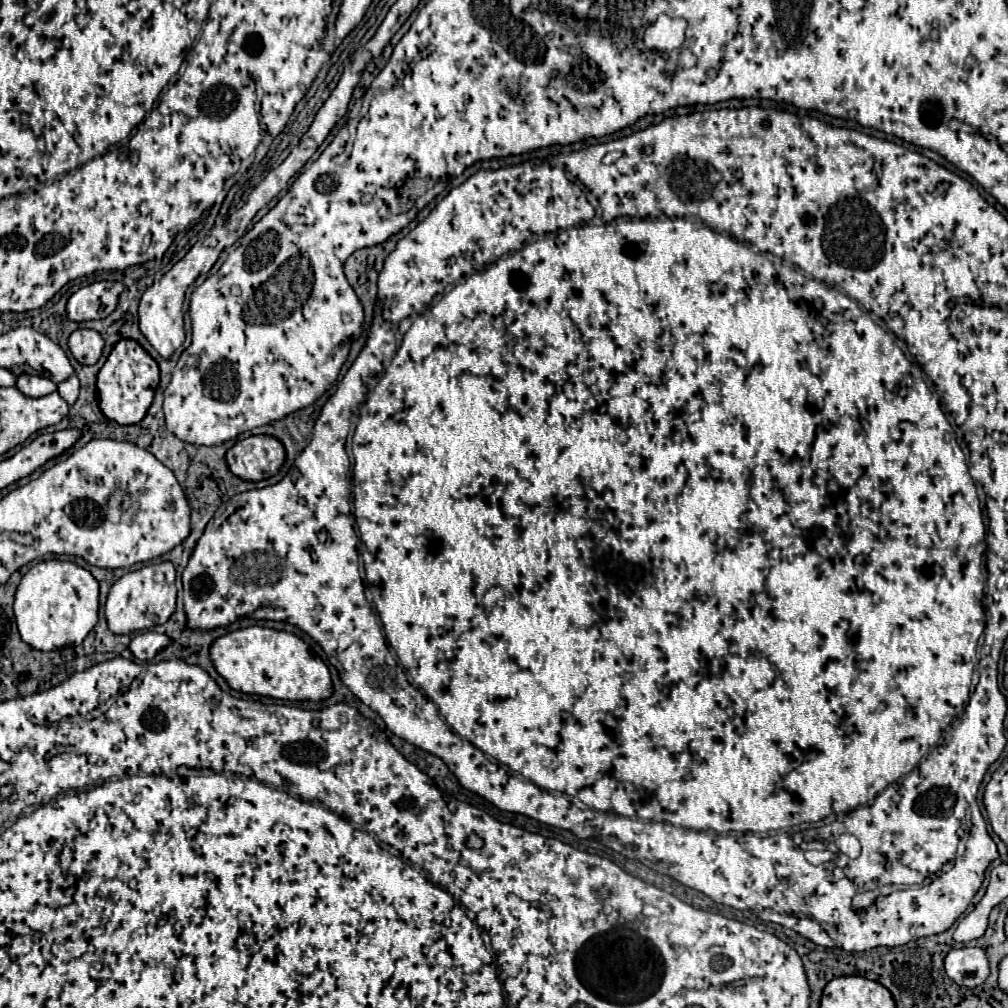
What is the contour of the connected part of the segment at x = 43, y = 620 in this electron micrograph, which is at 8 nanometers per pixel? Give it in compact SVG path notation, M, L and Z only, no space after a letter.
M40 561L20 581L14 615L22 641L38 651L54 651L66 645L82 645L98 623L100 587L94 575L72 561Z

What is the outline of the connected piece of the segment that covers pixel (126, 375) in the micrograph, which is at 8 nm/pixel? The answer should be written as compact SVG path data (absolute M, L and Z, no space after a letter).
M120 339L98 373L96 385L98 385L102 413L120 425L140 423L148 407L152 405L154 391L158 389L158 381L160 381L158 363L138 345L138 341Z

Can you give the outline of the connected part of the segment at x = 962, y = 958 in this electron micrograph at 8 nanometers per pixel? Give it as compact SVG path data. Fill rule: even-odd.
M980 947L952 949L944 959L944 967L948 977L964 987L976 987L984 983L986 977L990 975L986 951Z

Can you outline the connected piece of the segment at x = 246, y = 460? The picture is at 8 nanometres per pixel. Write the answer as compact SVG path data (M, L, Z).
M252 435L226 453L230 471L244 481L262 481L276 475L284 463L284 445L272 435Z

